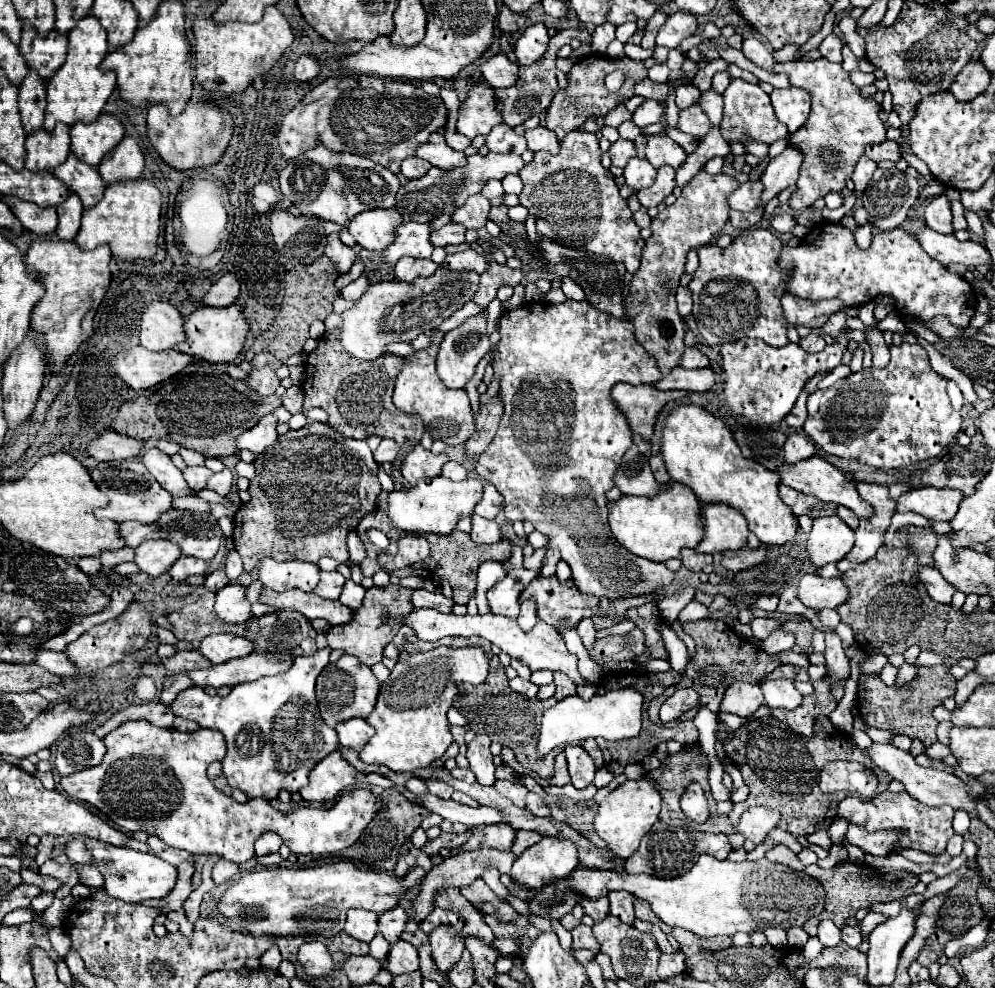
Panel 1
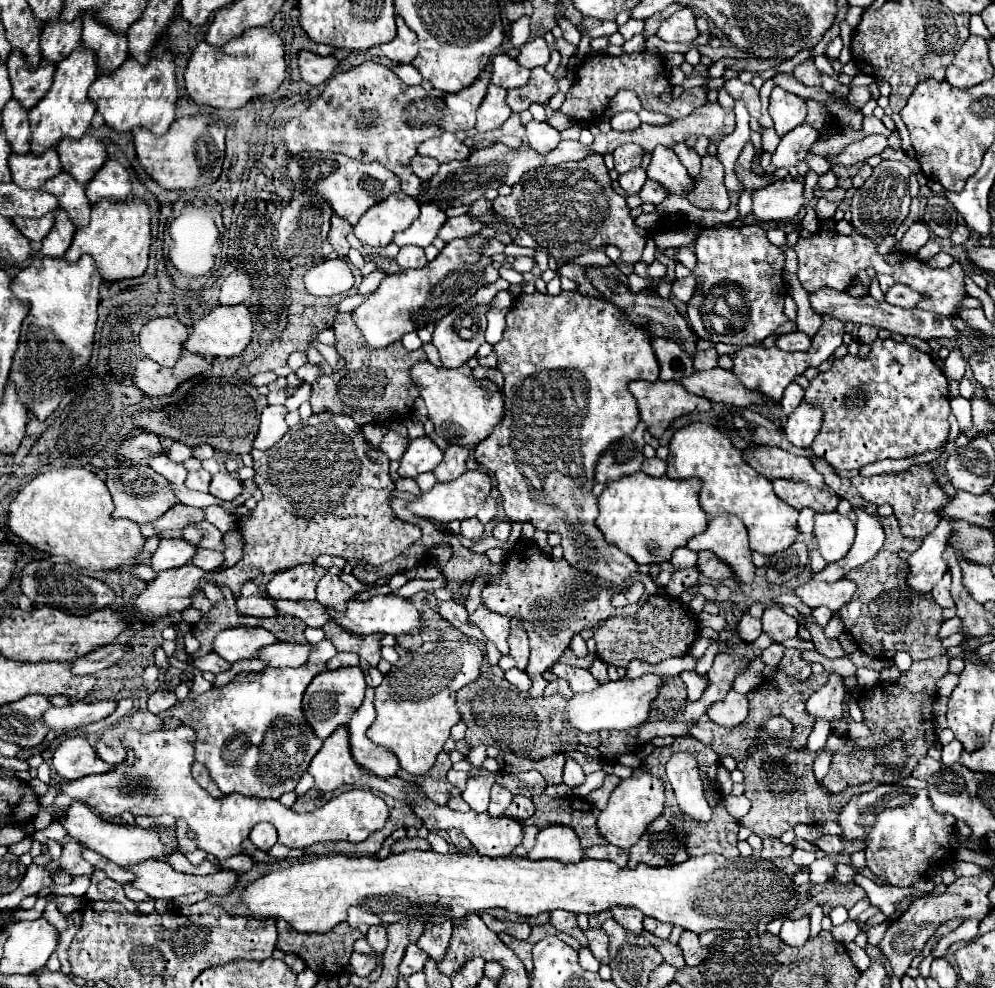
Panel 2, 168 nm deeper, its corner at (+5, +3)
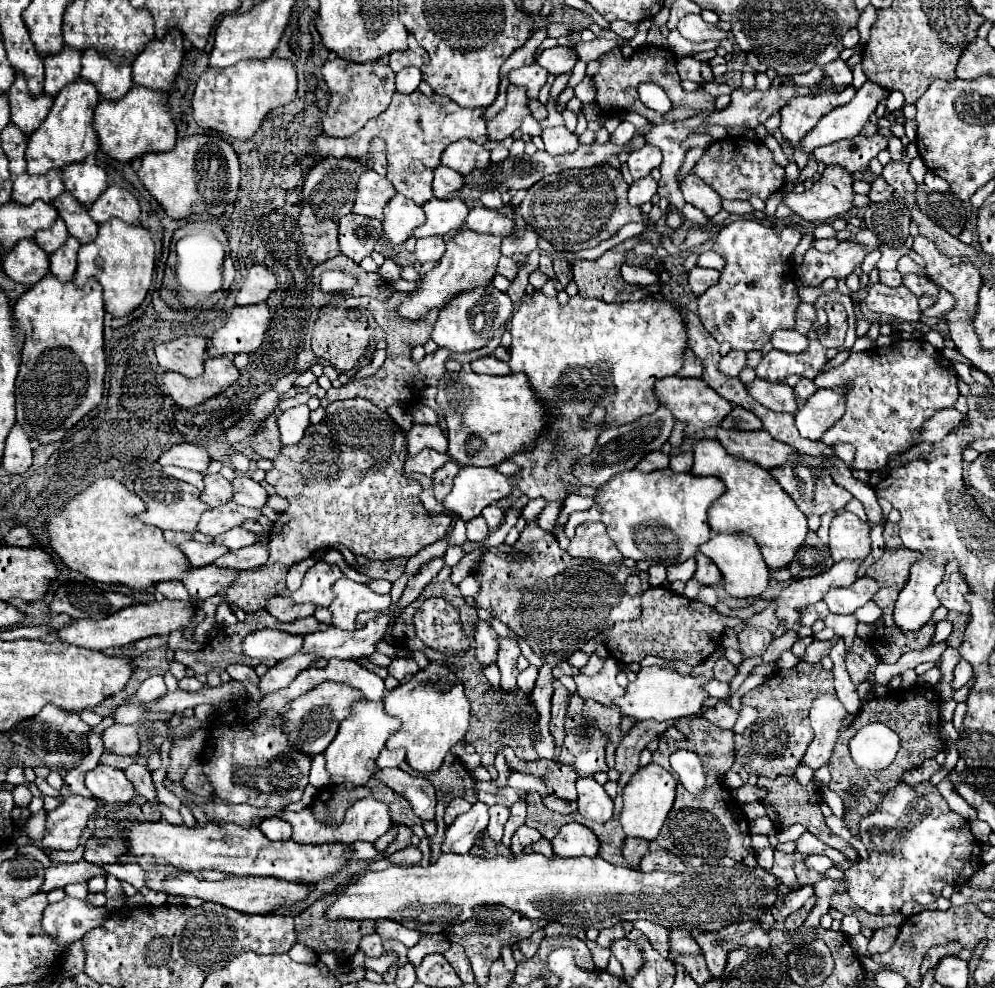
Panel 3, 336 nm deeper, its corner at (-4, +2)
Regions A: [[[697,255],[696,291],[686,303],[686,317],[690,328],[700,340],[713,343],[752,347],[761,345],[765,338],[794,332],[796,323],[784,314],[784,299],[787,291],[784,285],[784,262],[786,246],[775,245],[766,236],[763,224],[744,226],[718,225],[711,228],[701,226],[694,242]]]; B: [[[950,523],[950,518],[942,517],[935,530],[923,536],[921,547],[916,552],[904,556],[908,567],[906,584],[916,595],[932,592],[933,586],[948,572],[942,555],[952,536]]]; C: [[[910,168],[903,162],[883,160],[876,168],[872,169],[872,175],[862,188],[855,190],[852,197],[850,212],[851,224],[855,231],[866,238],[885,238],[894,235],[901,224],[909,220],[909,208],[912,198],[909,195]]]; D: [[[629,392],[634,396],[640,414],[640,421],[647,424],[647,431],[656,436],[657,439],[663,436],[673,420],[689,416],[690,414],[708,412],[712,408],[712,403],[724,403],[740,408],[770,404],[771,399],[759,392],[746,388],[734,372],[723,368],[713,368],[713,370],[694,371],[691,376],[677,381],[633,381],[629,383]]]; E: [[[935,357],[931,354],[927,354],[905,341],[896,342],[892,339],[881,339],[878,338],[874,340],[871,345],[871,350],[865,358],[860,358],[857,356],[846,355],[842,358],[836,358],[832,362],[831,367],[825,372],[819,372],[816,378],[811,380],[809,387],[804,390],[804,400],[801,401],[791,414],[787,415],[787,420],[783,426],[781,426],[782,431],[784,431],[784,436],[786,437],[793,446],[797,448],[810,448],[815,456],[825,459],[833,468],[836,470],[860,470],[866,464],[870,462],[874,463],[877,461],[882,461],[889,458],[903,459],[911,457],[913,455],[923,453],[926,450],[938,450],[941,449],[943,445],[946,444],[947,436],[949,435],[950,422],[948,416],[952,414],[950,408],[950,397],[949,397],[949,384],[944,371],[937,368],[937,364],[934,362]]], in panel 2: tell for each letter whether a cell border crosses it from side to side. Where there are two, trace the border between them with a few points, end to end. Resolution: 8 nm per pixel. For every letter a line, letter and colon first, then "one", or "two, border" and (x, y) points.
A: one
B: one
C: one
D: two, border (679, 383), (689, 391), (706, 397), (712, 402)
E: two, border (804, 400), (807, 399), (819, 406), (823, 413), (820, 429), (810, 443), (811, 446)

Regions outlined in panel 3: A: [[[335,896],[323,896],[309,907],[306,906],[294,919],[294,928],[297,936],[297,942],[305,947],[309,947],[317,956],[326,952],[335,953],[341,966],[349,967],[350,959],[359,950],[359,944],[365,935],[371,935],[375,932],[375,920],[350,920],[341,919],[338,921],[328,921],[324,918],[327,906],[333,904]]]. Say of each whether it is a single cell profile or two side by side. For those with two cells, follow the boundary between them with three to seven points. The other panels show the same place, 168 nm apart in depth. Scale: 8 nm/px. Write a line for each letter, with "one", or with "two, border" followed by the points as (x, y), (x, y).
A: one

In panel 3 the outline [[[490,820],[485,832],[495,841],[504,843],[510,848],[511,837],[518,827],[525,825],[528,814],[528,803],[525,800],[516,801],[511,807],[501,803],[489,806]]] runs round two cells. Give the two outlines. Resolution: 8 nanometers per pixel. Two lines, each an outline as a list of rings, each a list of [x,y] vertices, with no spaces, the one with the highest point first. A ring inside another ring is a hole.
[[[525,800],[516,801],[510,808],[510,818],[504,825],[503,837],[501,843],[510,848],[511,837],[514,835],[518,827],[525,825],[526,816],[528,814],[528,803]]]
[[[501,803],[489,806],[490,820],[485,832],[489,833],[495,843],[499,843],[502,840],[504,825],[510,818],[510,808]]]

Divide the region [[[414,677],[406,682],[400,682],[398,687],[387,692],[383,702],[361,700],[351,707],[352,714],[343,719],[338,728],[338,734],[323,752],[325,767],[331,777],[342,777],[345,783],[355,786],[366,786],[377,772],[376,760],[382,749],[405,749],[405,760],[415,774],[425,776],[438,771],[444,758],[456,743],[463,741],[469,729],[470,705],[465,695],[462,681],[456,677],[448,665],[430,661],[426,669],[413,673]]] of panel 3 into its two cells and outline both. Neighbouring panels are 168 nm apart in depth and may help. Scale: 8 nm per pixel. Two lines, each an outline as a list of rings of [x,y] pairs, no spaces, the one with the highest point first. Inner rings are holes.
[[[430,661],[426,669],[413,673],[414,677],[400,682],[383,699],[385,712],[400,720],[401,727],[385,743],[385,748],[405,749],[405,760],[415,774],[425,776],[438,771],[444,758],[456,743],[463,741],[469,729],[470,705],[462,681],[448,665]]]
[[[361,700],[351,707],[352,714],[343,719],[338,734],[323,752],[325,767],[331,777],[342,777],[345,783],[366,786],[377,772],[376,760],[385,743],[401,727],[400,720],[385,712],[383,702]]]

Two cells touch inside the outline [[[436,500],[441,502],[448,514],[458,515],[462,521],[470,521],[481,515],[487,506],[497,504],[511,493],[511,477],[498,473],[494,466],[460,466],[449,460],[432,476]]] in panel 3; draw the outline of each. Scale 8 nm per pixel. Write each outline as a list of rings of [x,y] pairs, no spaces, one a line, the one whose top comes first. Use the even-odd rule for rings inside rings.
[[[449,460],[432,474],[433,489],[438,502],[442,502],[450,494],[453,489],[453,482],[455,482],[460,469],[460,465],[455,464],[453,460]]]
[[[461,466],[453,482],[450,494],[441,502],[448,514],[458,515],[462,521],[470,521],[481,515],[487,506],[497,504],[511,493],[511,477],[498,473],[494,466]]]

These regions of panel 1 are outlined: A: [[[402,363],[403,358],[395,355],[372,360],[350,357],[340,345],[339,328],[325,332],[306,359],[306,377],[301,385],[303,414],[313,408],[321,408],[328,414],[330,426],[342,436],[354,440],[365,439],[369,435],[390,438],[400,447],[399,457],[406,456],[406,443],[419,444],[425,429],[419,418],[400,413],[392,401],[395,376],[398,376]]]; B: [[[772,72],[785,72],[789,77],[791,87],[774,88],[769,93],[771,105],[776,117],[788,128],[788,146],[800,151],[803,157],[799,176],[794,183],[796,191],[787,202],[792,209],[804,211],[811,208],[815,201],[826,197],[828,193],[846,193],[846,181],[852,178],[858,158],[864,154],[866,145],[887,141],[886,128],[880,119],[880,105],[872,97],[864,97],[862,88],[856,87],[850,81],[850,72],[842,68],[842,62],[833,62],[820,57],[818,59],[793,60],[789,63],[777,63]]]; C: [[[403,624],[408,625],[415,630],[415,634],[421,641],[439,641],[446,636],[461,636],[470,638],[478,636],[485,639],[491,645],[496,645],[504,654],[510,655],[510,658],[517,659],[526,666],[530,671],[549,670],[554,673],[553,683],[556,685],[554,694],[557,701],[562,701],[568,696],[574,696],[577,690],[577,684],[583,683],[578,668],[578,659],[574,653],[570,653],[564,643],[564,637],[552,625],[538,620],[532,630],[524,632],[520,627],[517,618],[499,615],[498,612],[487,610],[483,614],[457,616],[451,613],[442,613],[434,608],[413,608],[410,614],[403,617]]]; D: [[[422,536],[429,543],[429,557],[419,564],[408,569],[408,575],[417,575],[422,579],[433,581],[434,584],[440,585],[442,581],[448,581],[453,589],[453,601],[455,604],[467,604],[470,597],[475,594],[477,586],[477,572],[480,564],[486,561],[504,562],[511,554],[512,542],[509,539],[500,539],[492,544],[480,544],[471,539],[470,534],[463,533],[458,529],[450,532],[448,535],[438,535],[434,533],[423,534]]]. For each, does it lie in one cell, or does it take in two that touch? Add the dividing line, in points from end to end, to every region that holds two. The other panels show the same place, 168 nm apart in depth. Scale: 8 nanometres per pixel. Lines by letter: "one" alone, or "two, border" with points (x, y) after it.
A: one
B: two, border (791, 86), (800, 86), (808, 91), (810, 95), (810, 109), (804, 124), (789, 134)
C: two, border (553, 672), (561, 671), (576, 684)
D: one

